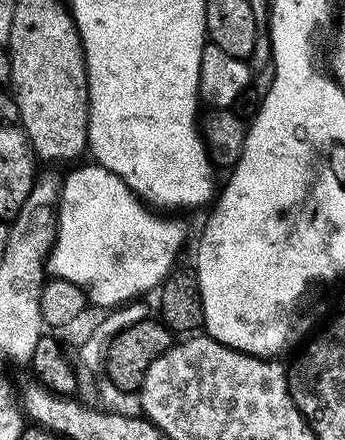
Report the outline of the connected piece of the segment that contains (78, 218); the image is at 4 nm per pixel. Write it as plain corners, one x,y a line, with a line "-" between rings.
73,166
69,175
65,174
60,188
58,204
58,226
56,244
48,257
47,266
56,279
65,279
77,288
88,287
88,299
96,307
115,309
144,297
147,291
155,292
173,270
176,258
180,255
180,246
184,243
188,231
172,217
167,223
159,219
145,204
133,195
121,179
110,173
105,167

